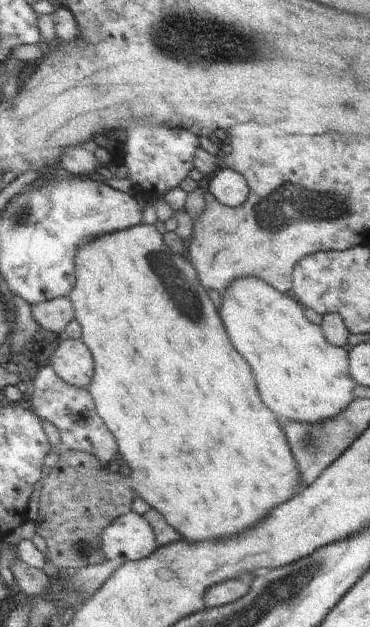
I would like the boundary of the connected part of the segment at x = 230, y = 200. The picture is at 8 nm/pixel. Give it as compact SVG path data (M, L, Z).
M223 165L209 179L208 191L219 203L236 208L247 199L249 186L239 171Z

